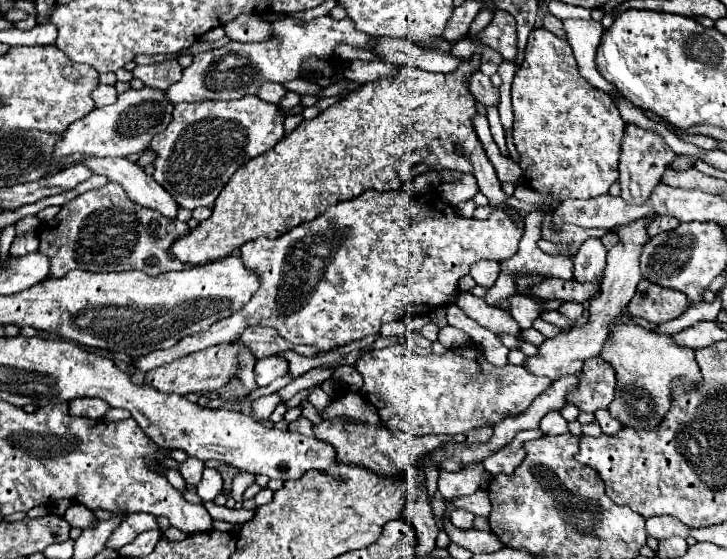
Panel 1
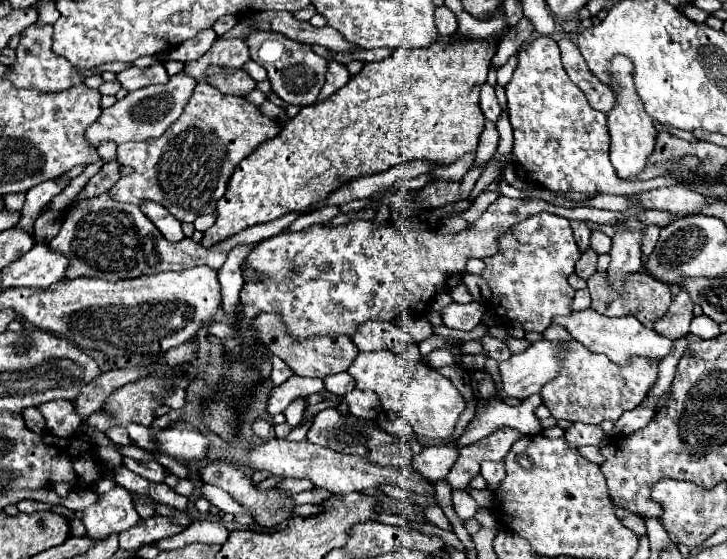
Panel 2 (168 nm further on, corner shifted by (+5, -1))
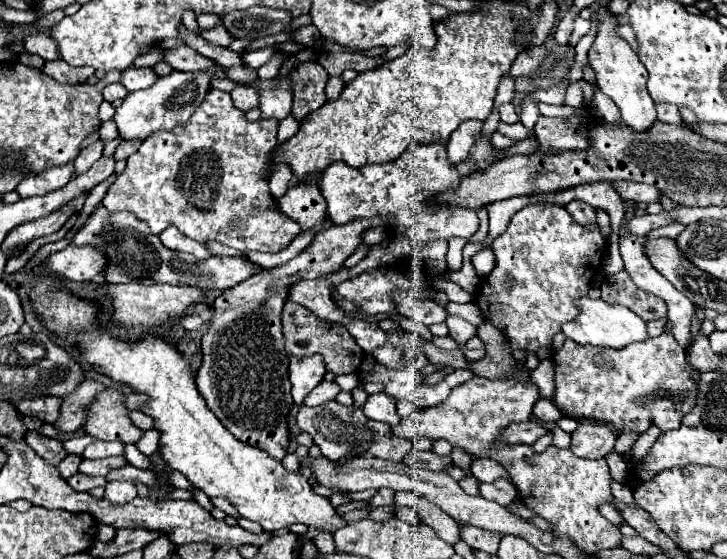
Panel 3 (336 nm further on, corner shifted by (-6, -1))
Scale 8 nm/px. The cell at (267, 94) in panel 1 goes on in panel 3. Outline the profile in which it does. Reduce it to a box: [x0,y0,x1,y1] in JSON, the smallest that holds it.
[162,45,224,79]

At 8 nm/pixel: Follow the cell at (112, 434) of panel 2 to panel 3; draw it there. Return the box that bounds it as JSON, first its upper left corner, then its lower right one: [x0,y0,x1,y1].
[62,435,98,455]

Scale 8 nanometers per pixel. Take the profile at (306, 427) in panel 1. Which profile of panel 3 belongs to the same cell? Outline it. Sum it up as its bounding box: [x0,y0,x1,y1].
[304,381,340,407]

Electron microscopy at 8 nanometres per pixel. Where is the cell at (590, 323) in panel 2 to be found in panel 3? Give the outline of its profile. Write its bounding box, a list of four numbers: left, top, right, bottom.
[562,297,648,347]

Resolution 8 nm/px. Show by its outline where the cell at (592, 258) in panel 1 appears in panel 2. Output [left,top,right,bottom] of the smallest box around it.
[571,221,589,251]

